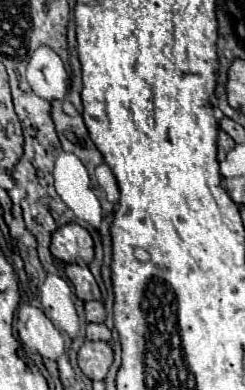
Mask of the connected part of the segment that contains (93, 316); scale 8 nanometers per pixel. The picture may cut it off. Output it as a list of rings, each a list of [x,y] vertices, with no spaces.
[[[87,301],[85,303],[85,317],[87,323],[103,323],[105,321],[105,307],[101,301]]]

